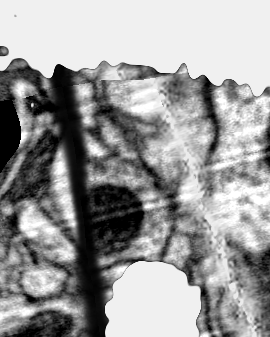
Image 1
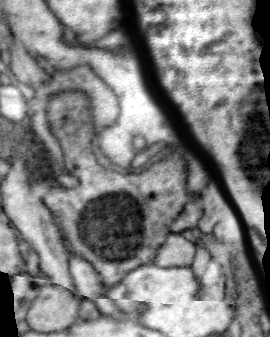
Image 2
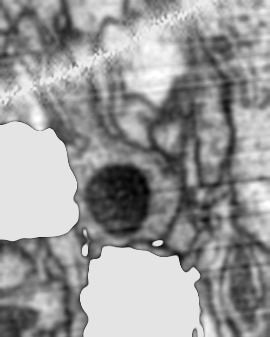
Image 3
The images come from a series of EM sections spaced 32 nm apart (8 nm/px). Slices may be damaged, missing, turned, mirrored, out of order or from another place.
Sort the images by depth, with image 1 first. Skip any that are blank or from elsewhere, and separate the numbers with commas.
1, 3, 2

